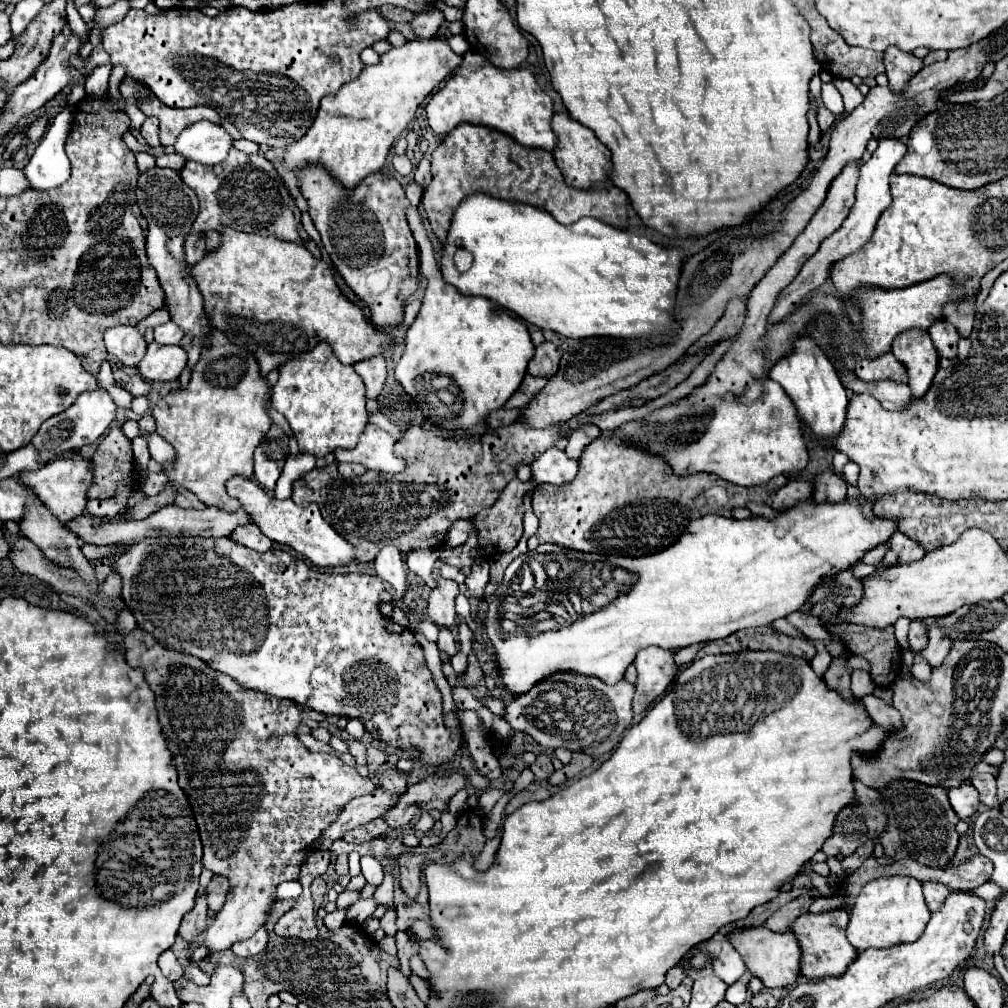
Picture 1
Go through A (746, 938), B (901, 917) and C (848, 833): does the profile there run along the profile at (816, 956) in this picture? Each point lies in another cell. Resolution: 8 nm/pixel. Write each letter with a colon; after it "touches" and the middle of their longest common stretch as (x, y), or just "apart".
A: touches (800, 949)
B: touches (847, 937)
C: apart

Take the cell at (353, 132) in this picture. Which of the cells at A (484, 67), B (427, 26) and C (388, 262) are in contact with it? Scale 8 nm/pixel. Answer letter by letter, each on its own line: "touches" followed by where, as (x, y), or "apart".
A: touches (458, 66)
B: touches (426, 39)
C: touches (334, 180)

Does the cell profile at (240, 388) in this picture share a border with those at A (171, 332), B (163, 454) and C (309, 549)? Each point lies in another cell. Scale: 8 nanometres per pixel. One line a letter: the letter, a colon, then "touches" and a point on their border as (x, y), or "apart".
A: apart
B: touches (168, 443)
C: touches (229, 493)

